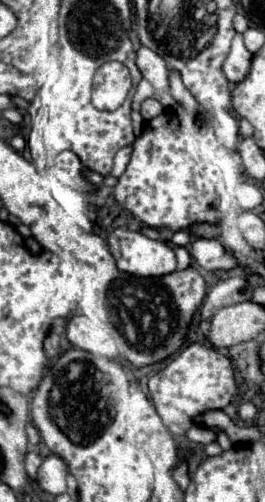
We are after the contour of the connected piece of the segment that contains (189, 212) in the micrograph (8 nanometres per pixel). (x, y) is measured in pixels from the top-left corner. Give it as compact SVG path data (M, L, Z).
M167 111L151 119L143 133L135 139L133 147L131 161L113 187L113 197L123 209L133 213L149 227L165 225L173 231L187 229L197 221L219 223L221 213L215 181L211 175L191 169L193 157L189 159L189 145L181 141L179 121L173 113Z

